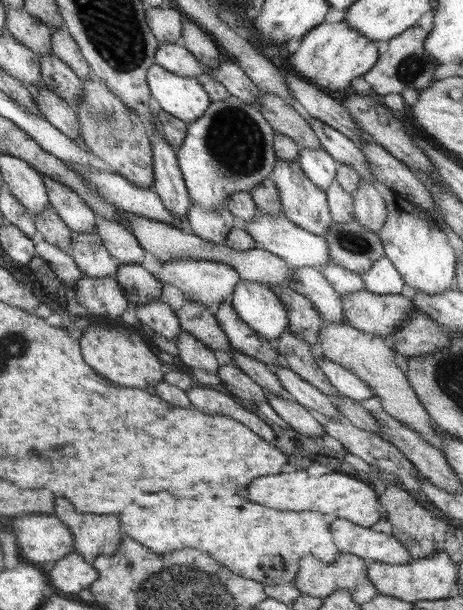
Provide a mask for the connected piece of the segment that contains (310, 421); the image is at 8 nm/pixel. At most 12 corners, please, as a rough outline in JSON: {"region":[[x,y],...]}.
{"region":[[275,394],[267,402],[290,426],[316,438],[327,432],[296,400]]}

